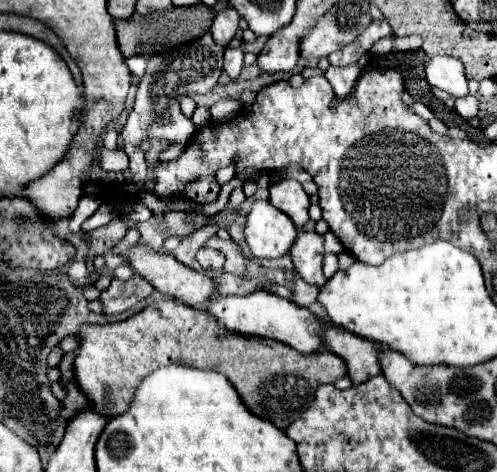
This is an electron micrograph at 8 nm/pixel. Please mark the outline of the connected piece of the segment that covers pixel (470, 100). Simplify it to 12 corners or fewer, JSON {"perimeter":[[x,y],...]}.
{"perimeter":[[458,98],[454,110],[464,118],[476,118],[478,100]]}

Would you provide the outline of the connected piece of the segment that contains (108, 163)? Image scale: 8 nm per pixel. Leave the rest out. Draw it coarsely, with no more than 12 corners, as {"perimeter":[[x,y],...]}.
{"perimeter":[[102,148],[98,161],[103,170],[130,177],[129,158],[123,150]]}

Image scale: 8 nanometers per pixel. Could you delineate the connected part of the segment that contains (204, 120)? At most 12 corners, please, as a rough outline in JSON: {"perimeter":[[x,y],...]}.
{"perimeter":[[198,106],[192,122],[196,128],[208,124],[212,120],[210,108]]}

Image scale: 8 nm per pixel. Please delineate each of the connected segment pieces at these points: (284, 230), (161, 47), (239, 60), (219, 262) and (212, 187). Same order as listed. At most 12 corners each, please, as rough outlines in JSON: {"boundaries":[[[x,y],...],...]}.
{"boundaries":[[[254,198],[244,226],[254,258],[280,258],[296,226],[268,200]],[[170,8],[114,20],[124,58],[152,56],[200,38],[214,10]],[[242,46],[226,48],[224,72],[234,80],[244,66]],[[202,248],[196,258],[202,268],[220,272],[224,254],[214,248]],[[213,175],[189,184],[183,196],[198,204],[217,199],[221,186]]]}

